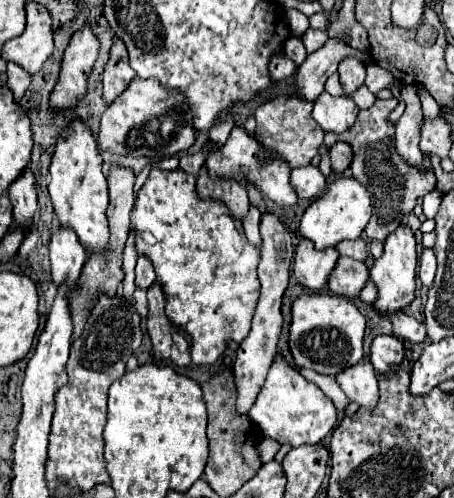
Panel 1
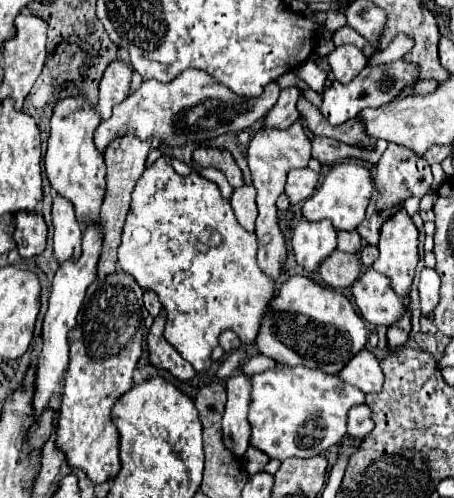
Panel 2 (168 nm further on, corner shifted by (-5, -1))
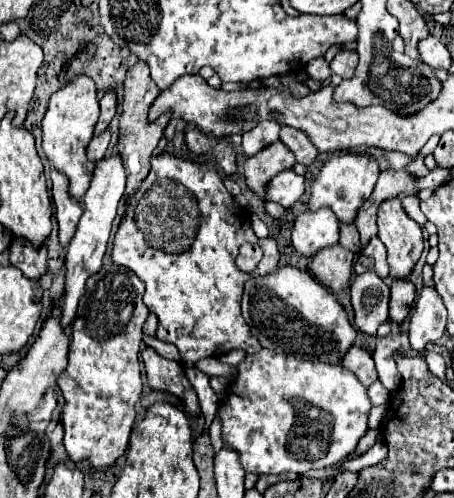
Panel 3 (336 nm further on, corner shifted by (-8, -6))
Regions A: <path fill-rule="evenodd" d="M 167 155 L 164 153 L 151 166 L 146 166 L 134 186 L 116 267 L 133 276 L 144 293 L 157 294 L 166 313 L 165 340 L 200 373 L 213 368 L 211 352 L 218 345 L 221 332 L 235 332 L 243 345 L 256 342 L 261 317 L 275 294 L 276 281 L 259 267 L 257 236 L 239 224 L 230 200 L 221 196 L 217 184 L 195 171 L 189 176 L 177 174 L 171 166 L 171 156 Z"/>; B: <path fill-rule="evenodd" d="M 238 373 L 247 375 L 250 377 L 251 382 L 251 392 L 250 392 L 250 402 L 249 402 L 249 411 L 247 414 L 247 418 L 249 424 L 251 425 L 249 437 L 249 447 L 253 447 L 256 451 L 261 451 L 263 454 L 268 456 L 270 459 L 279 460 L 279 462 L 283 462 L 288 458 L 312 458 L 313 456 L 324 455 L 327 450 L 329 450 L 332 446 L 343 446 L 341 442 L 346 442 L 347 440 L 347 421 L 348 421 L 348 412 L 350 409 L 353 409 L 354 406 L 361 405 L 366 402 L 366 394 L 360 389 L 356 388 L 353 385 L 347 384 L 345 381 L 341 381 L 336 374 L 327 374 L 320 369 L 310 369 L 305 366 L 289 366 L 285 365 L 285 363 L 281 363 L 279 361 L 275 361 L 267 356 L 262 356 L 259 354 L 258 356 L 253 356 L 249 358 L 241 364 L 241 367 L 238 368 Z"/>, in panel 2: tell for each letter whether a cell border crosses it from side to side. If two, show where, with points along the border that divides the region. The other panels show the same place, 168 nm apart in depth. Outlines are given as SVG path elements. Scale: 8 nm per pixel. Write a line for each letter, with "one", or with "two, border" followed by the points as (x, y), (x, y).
A: one
B: two, border (276, 361), (272, 367), (254, 373), (250, 377)

